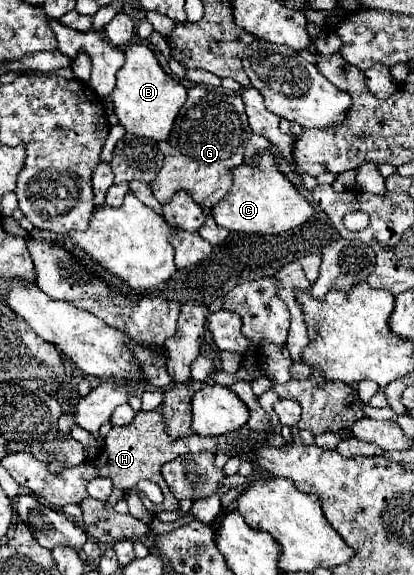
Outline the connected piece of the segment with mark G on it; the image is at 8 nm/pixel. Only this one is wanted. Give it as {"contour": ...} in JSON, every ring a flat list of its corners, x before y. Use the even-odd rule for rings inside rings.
{"contour":[[206,86,188,88,188,98,180,108,172,134,166,142,160,142,164,154,164,166,150,182,152,194,160,204,172,200,180,190,188,192,200,206,212,208,232,186,232,168,244,160,244,146,252,136,244,102,238,94,224,94]]}

